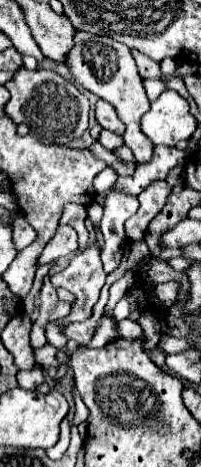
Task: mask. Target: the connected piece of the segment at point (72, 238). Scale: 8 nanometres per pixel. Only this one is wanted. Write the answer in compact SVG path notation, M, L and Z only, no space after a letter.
M60 224L56 236L48 242L44 252L40 254L38 268L58 260L60 256L68 256L68 254L72 254L76 250L78 250L78 232L72 226L68 226L68 224Z

